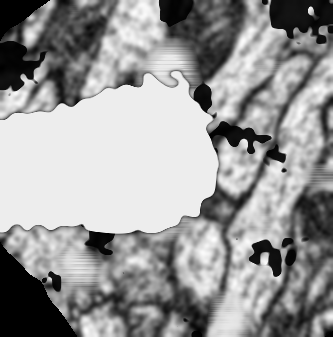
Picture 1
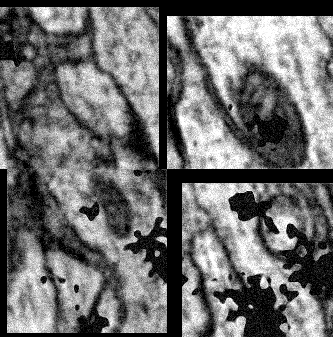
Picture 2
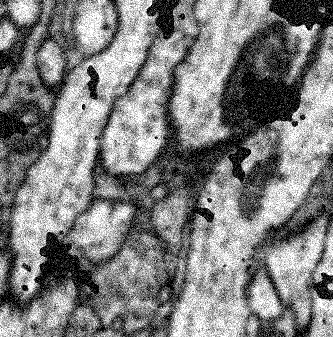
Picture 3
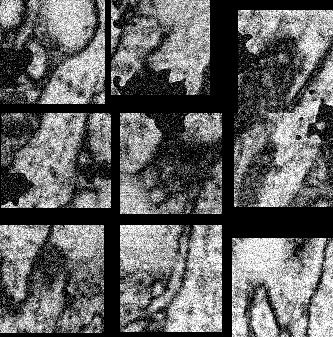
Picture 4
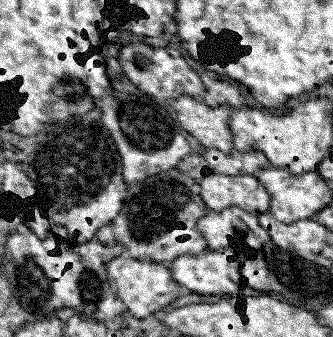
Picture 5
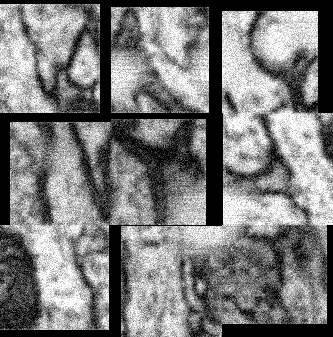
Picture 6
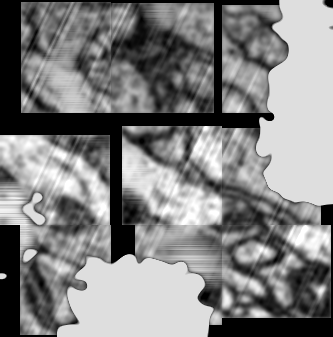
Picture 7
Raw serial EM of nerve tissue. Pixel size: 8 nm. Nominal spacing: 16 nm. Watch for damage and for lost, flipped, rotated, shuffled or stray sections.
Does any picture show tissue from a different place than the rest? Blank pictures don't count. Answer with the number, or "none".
5

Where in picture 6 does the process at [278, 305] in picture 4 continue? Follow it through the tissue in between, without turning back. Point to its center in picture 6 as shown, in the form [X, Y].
[54, 27]

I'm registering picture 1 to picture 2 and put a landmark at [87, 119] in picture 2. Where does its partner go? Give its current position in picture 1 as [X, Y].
[182, 262]

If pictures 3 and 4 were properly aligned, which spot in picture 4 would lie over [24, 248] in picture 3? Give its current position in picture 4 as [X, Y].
[5, 254]

